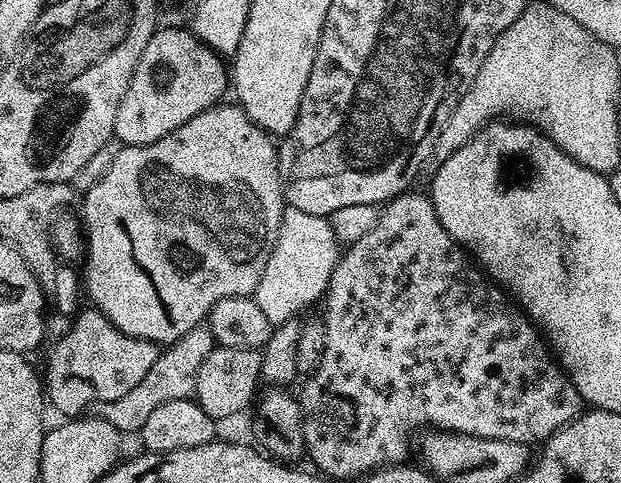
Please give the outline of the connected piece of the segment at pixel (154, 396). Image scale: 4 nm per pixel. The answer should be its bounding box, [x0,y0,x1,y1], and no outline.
[97,324,215,434]

